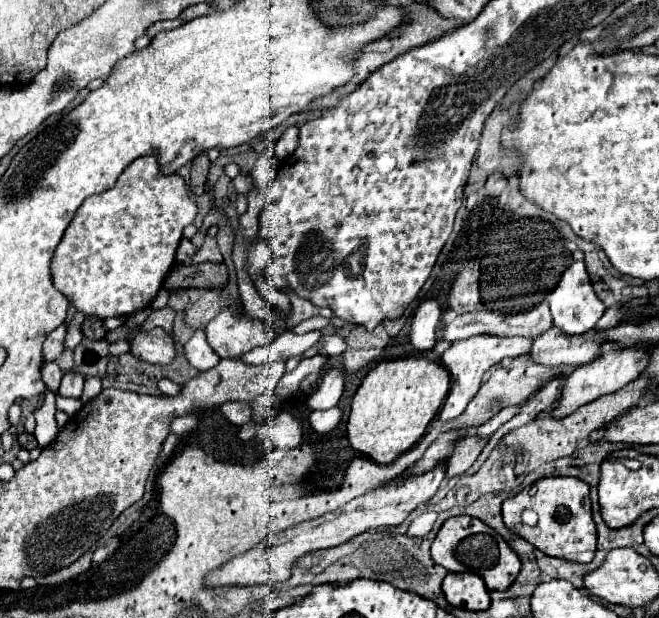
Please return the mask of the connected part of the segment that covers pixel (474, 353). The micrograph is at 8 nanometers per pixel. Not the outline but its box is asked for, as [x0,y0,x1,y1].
[440,334,534,420]

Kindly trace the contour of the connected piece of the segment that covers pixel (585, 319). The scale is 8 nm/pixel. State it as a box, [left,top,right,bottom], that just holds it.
[546,262,606,334]

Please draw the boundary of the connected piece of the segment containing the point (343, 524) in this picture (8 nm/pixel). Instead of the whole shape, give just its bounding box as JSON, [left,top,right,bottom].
[206,460,446,586]

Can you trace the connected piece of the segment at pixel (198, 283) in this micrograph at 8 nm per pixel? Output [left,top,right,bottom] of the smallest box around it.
[164,264,226,288]

